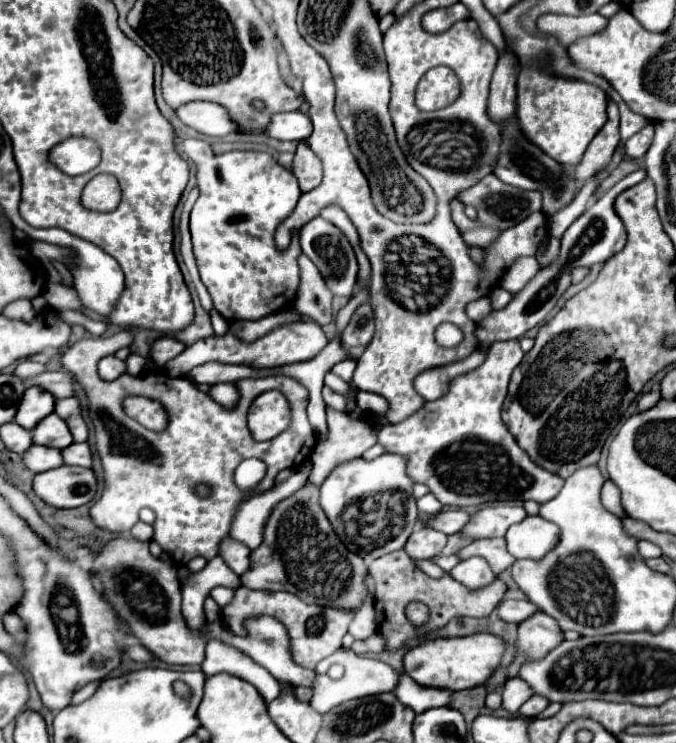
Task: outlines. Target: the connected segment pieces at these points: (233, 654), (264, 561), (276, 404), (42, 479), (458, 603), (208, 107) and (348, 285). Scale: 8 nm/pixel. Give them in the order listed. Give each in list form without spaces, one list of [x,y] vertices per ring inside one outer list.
[[[210,637],[206,639],[206,659],[202,663],[202,671],[204,675],[216,675],[216,673],[236,675],[252,683],[266,703],[272,703],[282,693],[282,683],[274,679],[268,669],[264,669],[242,651],[218,639],[210,639]]]
[[[306,483],[302,489],[274,507],[266,523],[264,541],[252,551],[250,571],[246,571],[240,581],[248,589],[290,591],[306,603],[320,603],[322,607],[346,607],[356,611],[362,607],[366,595],[364,577],[368,569],[364,561],[356,553],[348,551],[338,539],[318,503],[318,497],[318,487]]]
[[[280,391],[262,393],[248,411],[248,427],[256,441],[268,441],[290,425],[290,403]]]
[[[62,465],[38,473],[34,477],[34,491],[40,499],[54,507],[80,507],[94,499],[98,479],[92,469]]]
[[[396,551],[390,555],[384,555],[376,559],[370,565],[370,573],[374,575],[376,581],[376,623],[378,623],[378,633],[382,633],[386,641],[386,651],[398,651],[404,647],[408,639],[414,639],[418,631],[404,615],[404,609],[412,601],[420,601],[428,605],[430,609],[430,623],[426,629],[442,629],[450,619],[454,617],[486,617],[490,615],[498,603],[502,601],[502,595],[506,591],[506,585],[496,579],[492,587],[484,587],[484,591],[468,591],[466,587],[460,587],[450,575],[442,579],[432,579],[428,577],[422,569],[418,569],[412,559],[404,551]]]
[[[204,101],[186,103],[176,113],[186,125],[198,129],[204,135],[222,137],[222,135],[234,133],[236,129],[236,123],[230,119],[228,111],[224,111],[224,107],[216,103],[204,103]]]
[[[318,215],[316,219],[308,221],[302,227],[302,231],[300,231],[300,243],[302,243],[304,255],[308,255],[314,261],[314,265],[318,267],[318,271],[326,279],[330,291],[334,295],[346,295],[346,297],[350,297],[354,293],[354,285],[356,285],[356,279],[358,279],[358,261],[356,261],[354,249],[348,243],[346,235],[336,225],[332,225],[330,221],[326,221],[326,219],[322,219]]]

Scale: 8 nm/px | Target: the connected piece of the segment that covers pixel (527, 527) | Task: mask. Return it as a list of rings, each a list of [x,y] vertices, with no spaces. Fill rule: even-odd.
[[[540,515],[512,525],[506,533],[508,551],[516,559],[542,559],[560,541],[560,529]]]

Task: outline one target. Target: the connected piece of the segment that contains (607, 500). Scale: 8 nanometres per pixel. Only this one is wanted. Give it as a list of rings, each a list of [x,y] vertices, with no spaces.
[[[608,479],[606,483],[604,483],[604,487],[602,487],[602,505],[610,511],[610,513],[614,513],[616,517],[624,517],[626,515],[626,511],[624,511],[624,507],[620,505],[620,489]]]

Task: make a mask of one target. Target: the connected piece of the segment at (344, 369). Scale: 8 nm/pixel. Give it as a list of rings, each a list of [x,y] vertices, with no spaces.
[[[350,358],[346,359],[346,361],[340,361],[340,363],[336,363],[336,365],[332,367],[332,371],[334,371],[338,377],[342,377],[346,383],[350,383],[350,381],[352,381],[352,375],[354,375],[356,365],[357,359]]]

